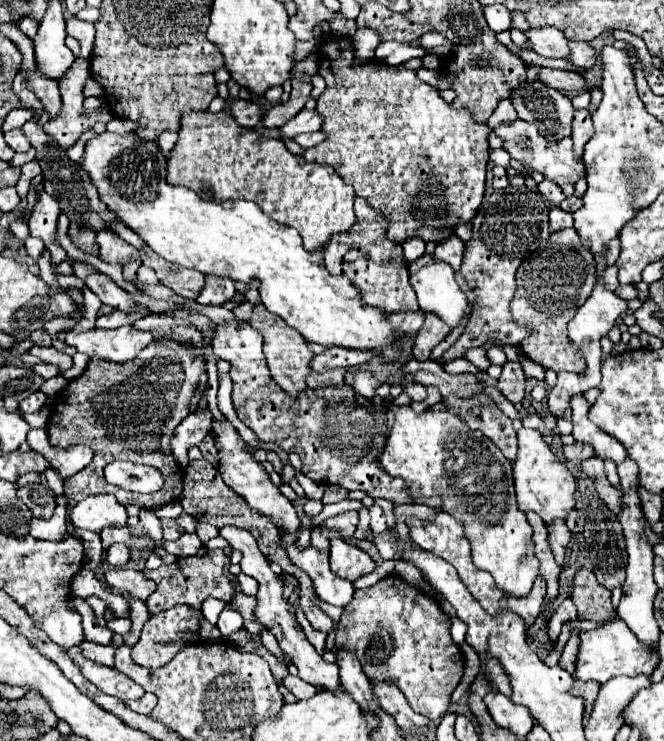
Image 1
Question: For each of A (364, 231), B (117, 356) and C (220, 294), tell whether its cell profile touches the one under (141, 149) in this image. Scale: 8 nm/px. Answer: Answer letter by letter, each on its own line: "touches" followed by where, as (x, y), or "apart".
A: touches (350, 283)
B: apart
C: touches (223, 276)

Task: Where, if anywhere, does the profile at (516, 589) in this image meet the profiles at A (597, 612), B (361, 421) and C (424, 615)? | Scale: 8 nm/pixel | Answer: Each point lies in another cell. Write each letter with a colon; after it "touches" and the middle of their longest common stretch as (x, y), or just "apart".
A: apart
B: touches (403, 482)
C: apart

